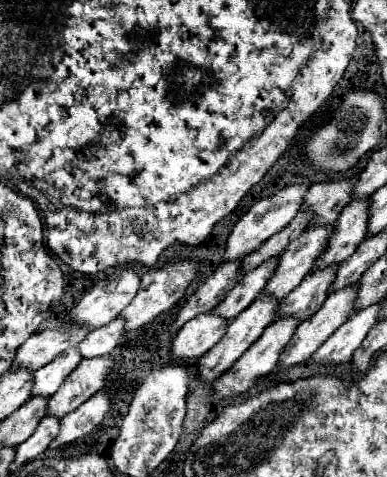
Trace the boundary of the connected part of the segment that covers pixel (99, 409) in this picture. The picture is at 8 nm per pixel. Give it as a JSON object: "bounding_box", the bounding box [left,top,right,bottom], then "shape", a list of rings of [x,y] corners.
{"bounding_box":[49,392,111,448],"shape":[[[99,392],[87,402],[83,402],[73,414],[61,420],[61,428],[57,438],[51,442],[49,448],[59,448],[63,444],[71,444],[83,436],[87,436],[111,410],[111,402],[107,394]]]}

